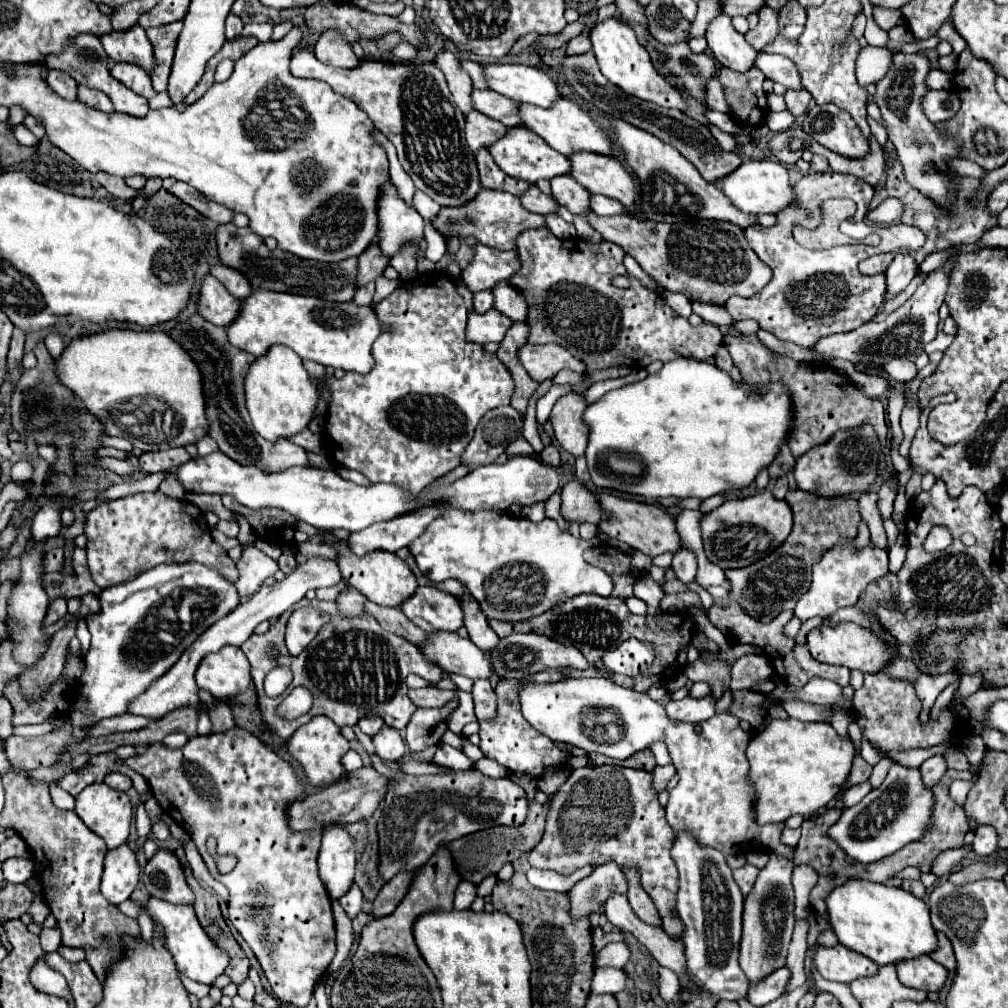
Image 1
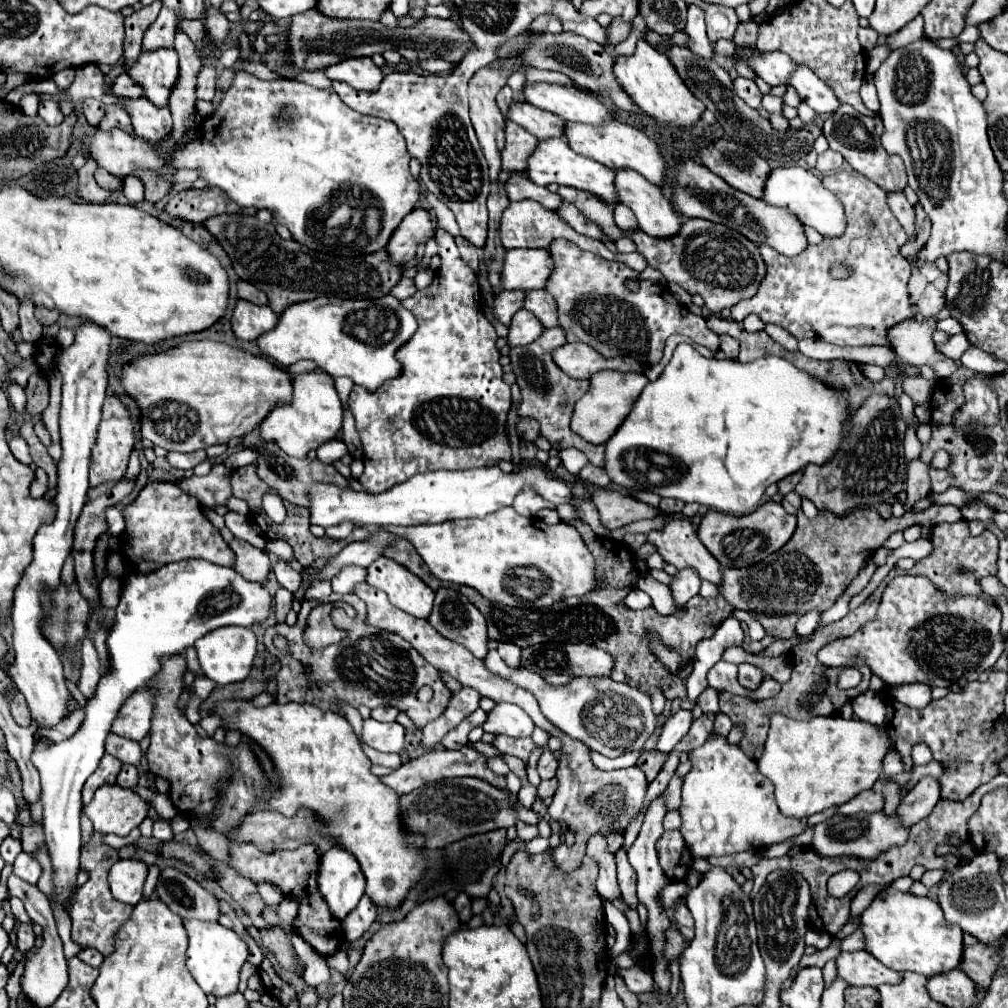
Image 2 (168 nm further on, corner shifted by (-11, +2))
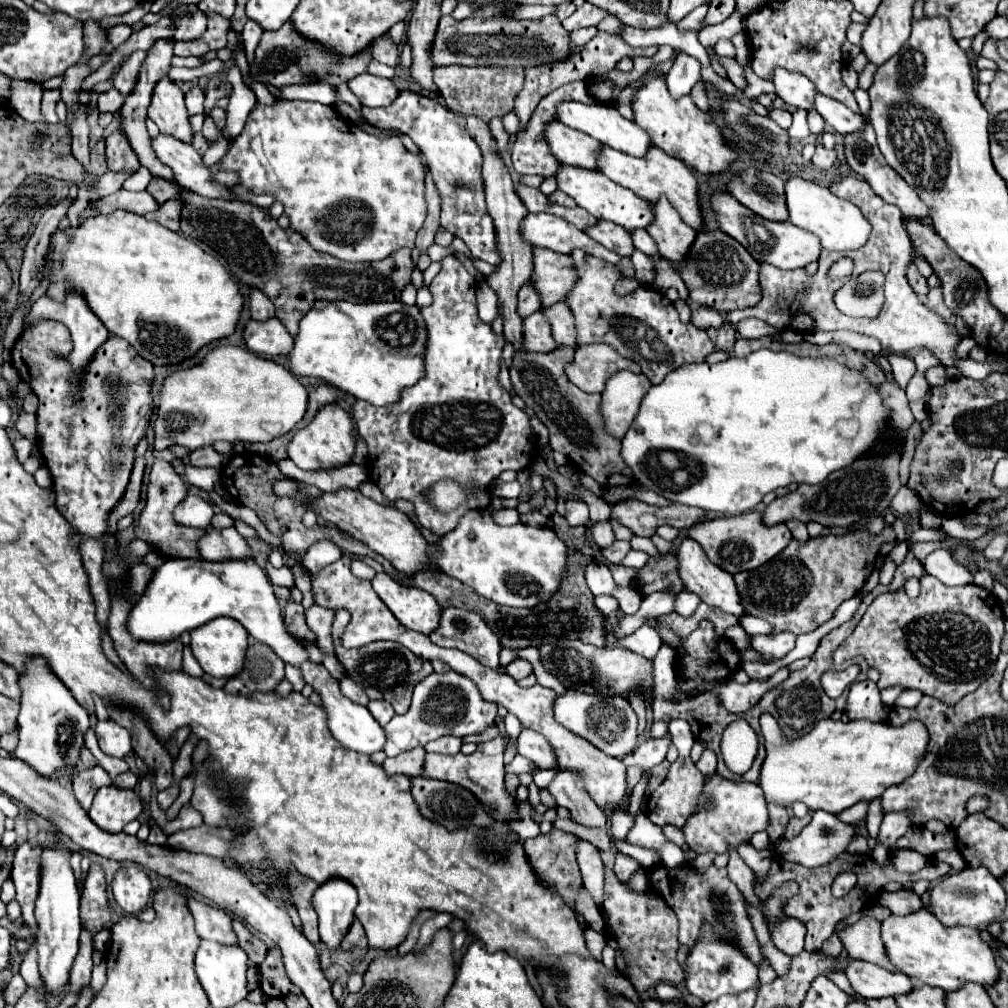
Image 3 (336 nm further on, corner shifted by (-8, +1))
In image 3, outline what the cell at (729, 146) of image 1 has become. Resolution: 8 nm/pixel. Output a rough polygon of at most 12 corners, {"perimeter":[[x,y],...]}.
{"perimeter":[[702,82],[692,88],[690,96],[702,112],[707,113],[708,98]]}

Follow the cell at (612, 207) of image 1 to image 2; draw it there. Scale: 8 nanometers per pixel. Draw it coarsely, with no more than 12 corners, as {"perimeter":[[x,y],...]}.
{"perimeter":[[617,205],[615,223],[623,231],[639,229],[635,215]]}

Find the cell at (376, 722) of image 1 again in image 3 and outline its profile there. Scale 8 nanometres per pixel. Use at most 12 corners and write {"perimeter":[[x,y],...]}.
{"perimeter":[[372,700],[370,714],[386,726],[396,714],[390,702]]}

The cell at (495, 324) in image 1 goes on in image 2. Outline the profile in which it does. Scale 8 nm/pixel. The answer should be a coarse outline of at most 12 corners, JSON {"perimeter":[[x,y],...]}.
{"perimeter":[[527,309],[513,315],[509,345],[529,345],[543,333]]}

